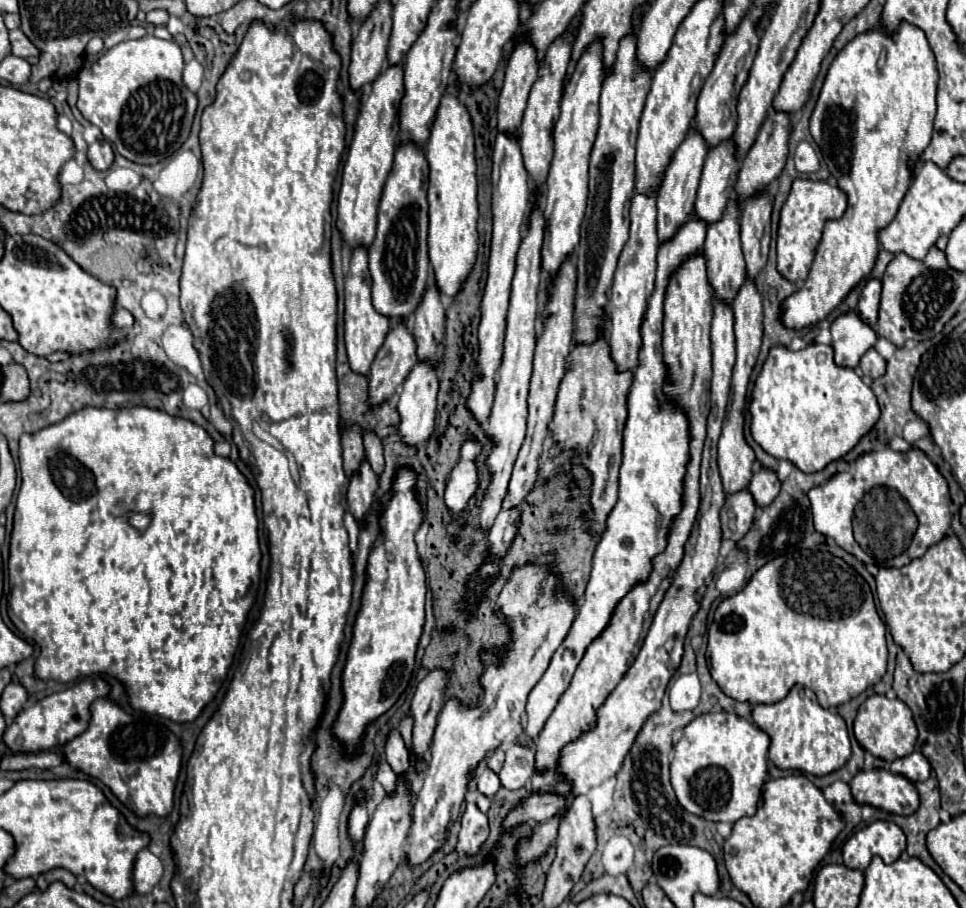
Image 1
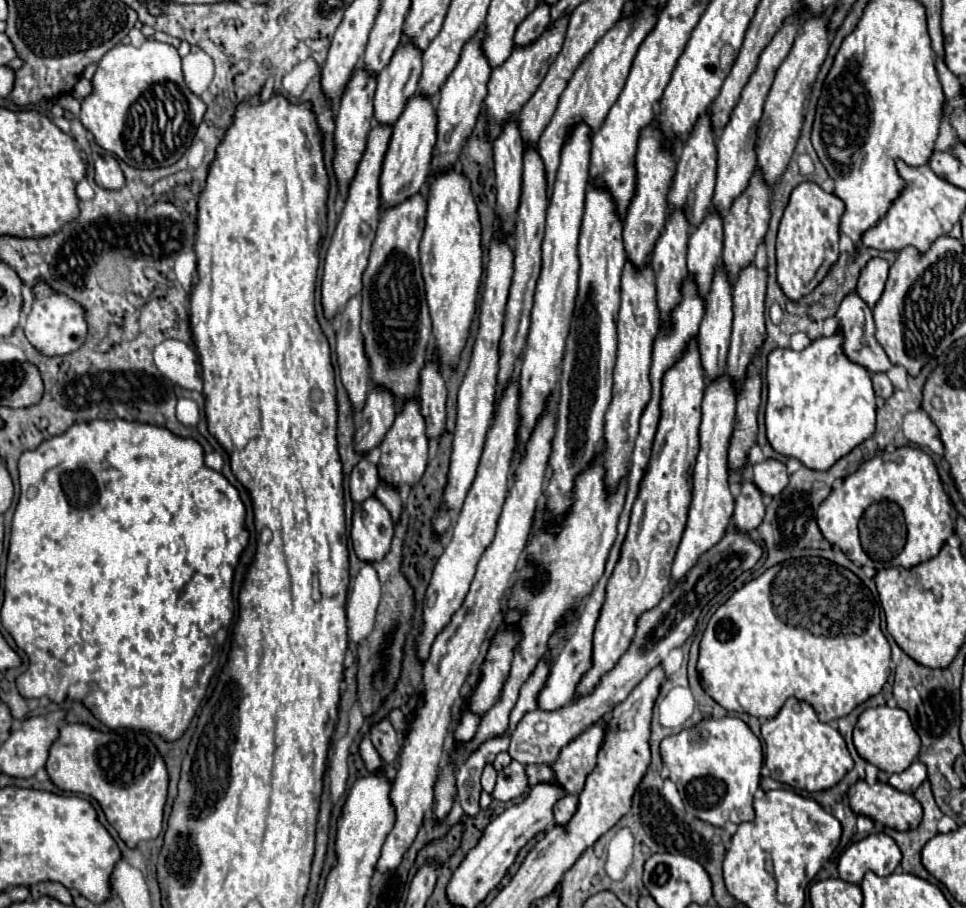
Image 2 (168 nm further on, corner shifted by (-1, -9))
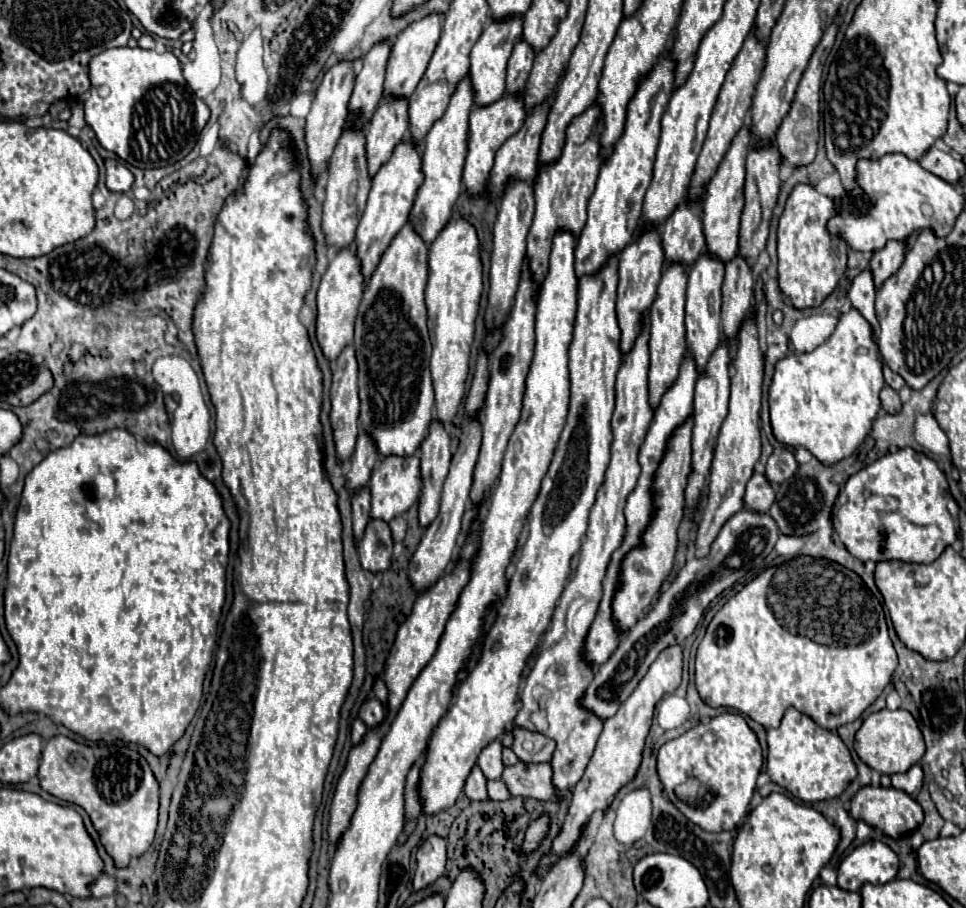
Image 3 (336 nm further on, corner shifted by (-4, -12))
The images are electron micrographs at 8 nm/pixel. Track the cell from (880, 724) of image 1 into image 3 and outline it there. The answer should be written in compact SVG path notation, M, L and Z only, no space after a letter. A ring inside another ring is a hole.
M881 709L877 713L871 713L863 721L861 729L855 735L855 751L857 751L859 759L863 763L867 763L871 769L885 773L885 775L893 775L893 773L905 773L909 767L919 763L925 753L925 743L923 743L923 735L921 735L915 719L911 717L909 711Z

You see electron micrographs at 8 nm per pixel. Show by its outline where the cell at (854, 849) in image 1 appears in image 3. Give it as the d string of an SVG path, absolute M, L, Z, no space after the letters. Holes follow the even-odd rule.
M867 841L855 847L839 865L839 881L837 885L845 891L859 891L863 883L883 885L895 879L899 871L899 857L897 853L881 843L881 841Z

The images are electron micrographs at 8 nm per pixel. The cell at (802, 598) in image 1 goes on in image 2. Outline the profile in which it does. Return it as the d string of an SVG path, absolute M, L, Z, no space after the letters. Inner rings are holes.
M806 556L806 558L798 558L798 560L786 560L782 564L776 564L776 566L768 568L764 574L760 574L758 578L750 580L740 590L736 590L714 612L714 616L710 618L710 622L708 622L704 634L702 634L702 640L700 640L700 656L698 656L696 668L698 668L700 680L702 680L704 692L726 710L748 712L748 714L752 714L760 720L768 720L768 718L774 718L780 712L782 704L790 696L794 696L798 700L808 702L814 708L814 712L818 714L820 722L832 722L832 720L838 720L842 716L848 716L858 704L866 702L868 698L876 696L882 690L884 682L890 676L890 644L888 644L886 636L880 630L880 608L878 608L872 592L864 586L864 582L844 566L838 566L838 564L834 564L830 560L824 560L824 558L818 558L818 556Z

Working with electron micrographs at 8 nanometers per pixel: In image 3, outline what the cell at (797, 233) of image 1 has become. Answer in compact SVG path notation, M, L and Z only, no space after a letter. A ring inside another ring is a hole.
M797 185L787 199L777 229L778 284L797 309L821 305L847 271L849 245L827 229L827 221L837 213L835 201L819 195L813 185Z

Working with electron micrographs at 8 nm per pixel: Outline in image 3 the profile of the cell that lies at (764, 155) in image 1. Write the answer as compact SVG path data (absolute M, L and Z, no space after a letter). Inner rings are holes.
M735 255L725 263L725 281L723 281L723 331L727 339L733 339L741 321L751 311L753 301L753 271L745 257Z

